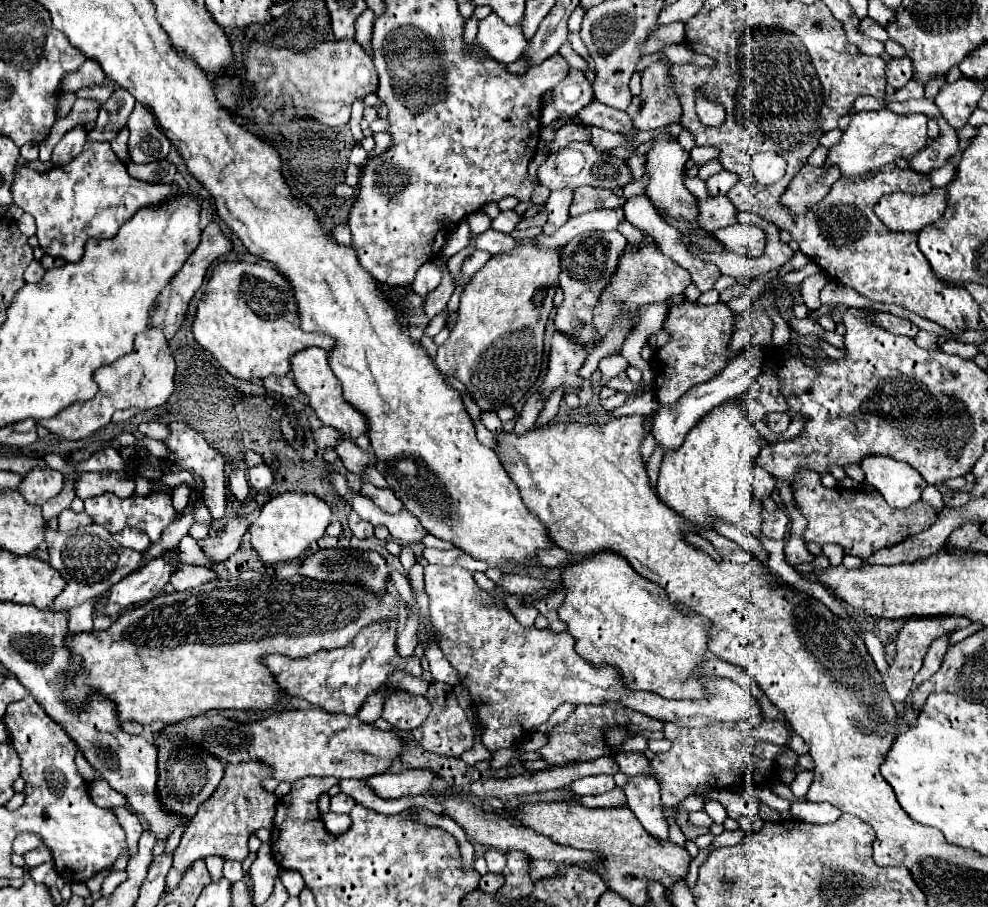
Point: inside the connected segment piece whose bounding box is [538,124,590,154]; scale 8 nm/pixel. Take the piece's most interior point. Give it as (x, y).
(569, 133)

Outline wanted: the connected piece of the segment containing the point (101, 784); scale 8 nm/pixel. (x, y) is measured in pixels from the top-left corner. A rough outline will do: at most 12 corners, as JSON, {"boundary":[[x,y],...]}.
{"boundary":[[102,778],[92,782],[100,808],[126,806],[126,798]]}

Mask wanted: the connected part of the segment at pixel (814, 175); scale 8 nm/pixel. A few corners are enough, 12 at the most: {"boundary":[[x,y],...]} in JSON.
{"boundary":[[804,166],[780,196],[790,214],[806,214],[840,178]]}

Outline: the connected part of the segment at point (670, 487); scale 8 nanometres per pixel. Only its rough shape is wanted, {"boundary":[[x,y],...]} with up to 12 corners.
{"boundary":[[740,402],[708,412],[666,454],[656,496],[698,530],[758,512],[766,446]]}

